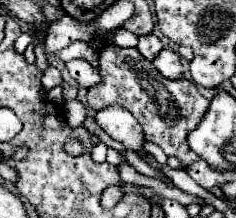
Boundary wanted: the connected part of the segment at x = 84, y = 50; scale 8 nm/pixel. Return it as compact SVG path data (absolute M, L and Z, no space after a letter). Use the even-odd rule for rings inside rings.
M76 41L76 43L72 43L70 47L62 49L62 51L58 53L58 57L60 57L62 61L86 59L86 61L92 63L92 67L98 67L98 53L96 53L88 43L84 43L84 41Z

